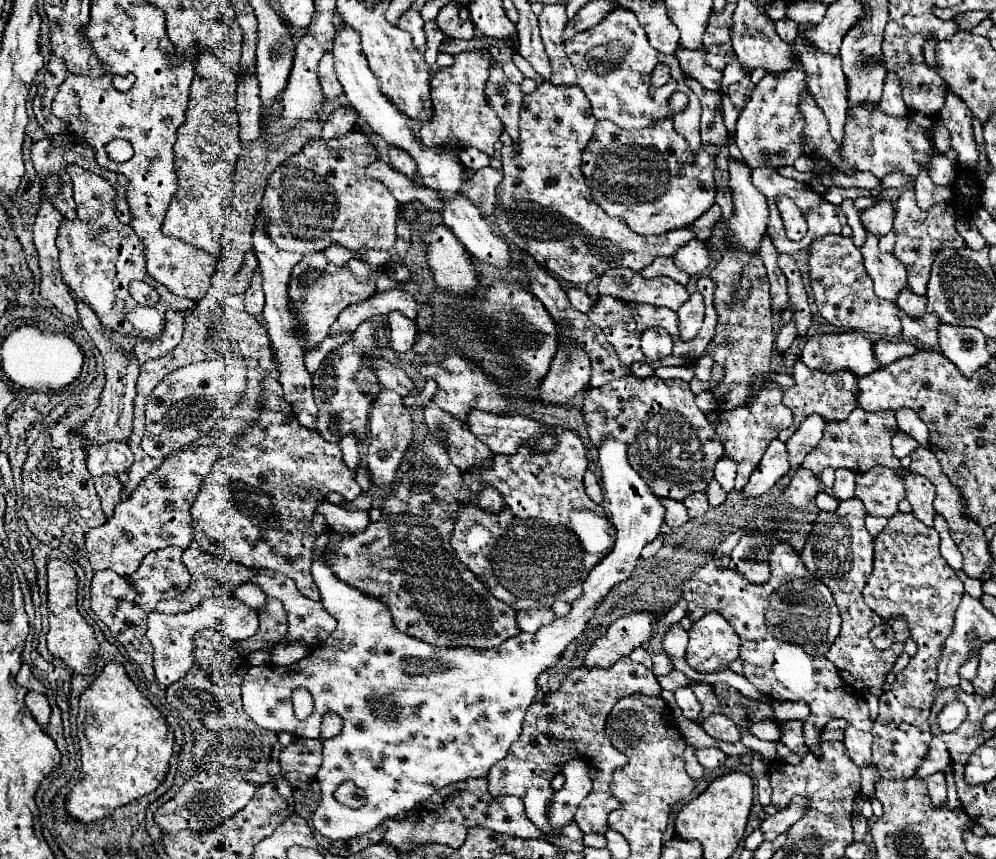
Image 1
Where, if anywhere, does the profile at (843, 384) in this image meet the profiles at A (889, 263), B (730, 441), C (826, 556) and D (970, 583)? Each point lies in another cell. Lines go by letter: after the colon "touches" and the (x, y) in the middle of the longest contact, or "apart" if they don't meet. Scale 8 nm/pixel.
A: apart
B: touches (790, 411)
C: apart
D: apart

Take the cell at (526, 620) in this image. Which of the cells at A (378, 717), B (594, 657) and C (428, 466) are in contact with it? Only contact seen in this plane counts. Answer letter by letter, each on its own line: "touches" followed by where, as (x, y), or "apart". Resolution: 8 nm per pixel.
A: touches (539, 629)
B: apart
C: touches (516, 622)

